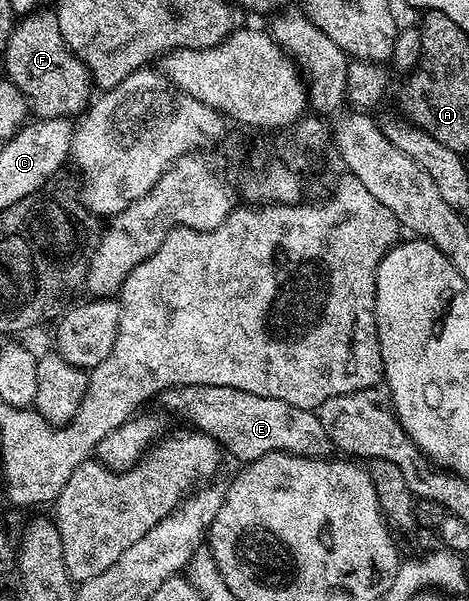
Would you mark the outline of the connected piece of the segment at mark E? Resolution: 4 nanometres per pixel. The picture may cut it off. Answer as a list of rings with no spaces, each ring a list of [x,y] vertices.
[[[174,386],[168,390],[162,390],[161,393],[157,395],[157,403],[158,402],[160,406],[158,409],[160,411],[168,410],[171,414],[181,414],[183,417],[188,418],[188,420],[191,421],[188,423],[190,423],[194,429],[201,430],[210,438],[214,438],[226,453],[228,450],[233,457],[240,458],[240,463],[243,464],[255,462],[258,458],[266,454],[296,454],[302,458],[327,458],[330,457],[334,451],[334,446],[329,440],[328,433],[325,432],[324,425],[320,422],[318,413],[316,411],[306,410],[305,408],[297,408],[297,404],[285,404],[285,400],[273,400],[269,396],[253,396],[253,392],[241,392],[237,388],[225,388],[224,386]]]

